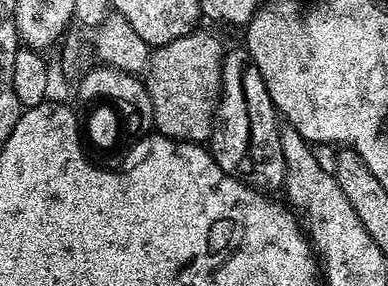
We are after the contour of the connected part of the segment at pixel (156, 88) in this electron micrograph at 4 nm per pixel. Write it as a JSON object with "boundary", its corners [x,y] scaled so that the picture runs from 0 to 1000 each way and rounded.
{"boundary":[[[503,101],[454,143],[394,168],[371,252],[381,339],[392,339],[397,458],[469,500],[528,503],[552,462],[562,343],[572,332],[572,196],[577,161],[552,122]]]}

